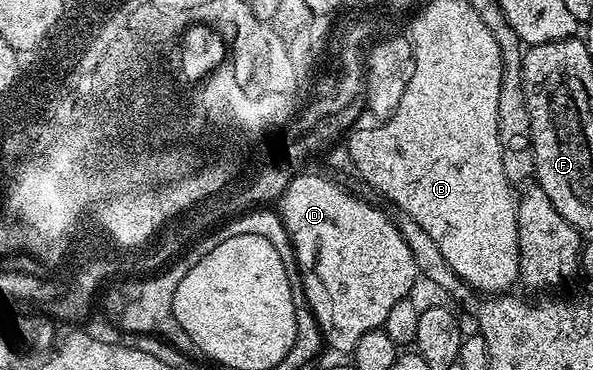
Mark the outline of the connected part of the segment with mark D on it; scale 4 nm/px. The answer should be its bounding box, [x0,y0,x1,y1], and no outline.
[277,173,417,352]

